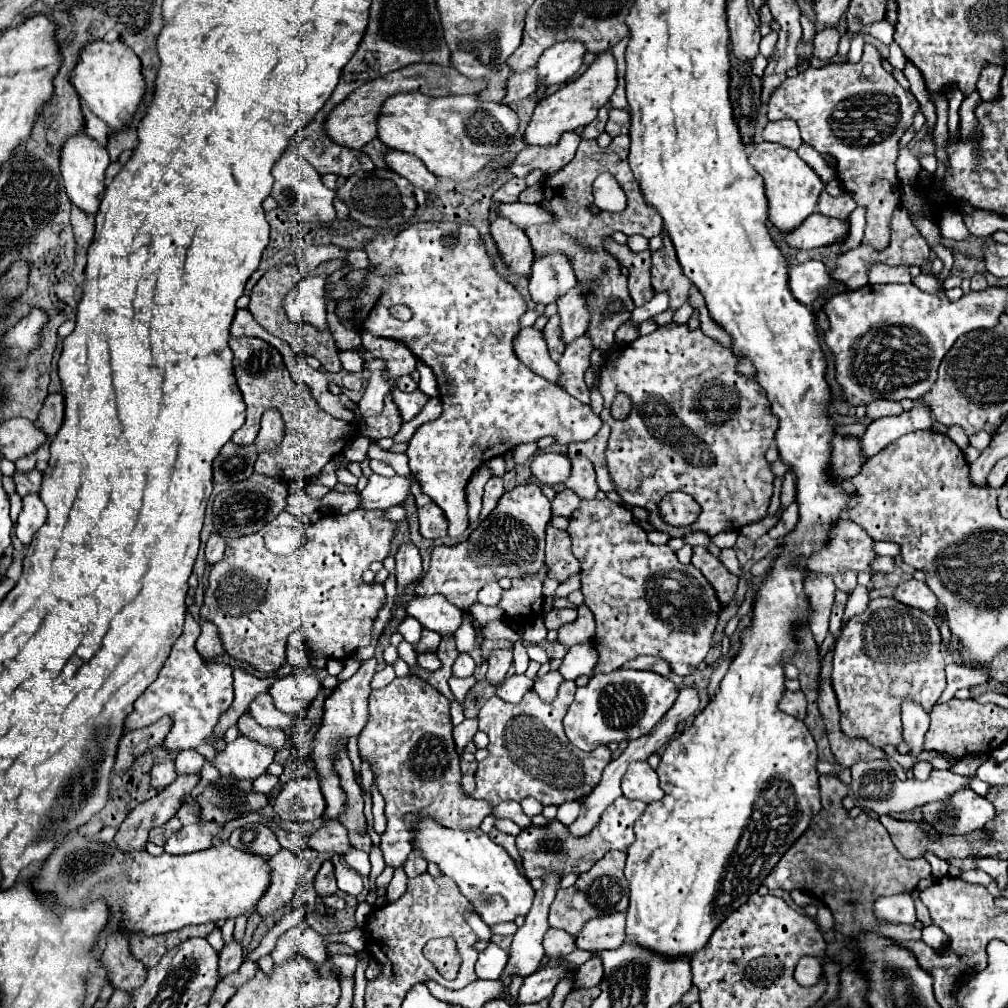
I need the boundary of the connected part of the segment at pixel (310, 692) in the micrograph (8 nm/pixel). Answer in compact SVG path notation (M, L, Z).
M294 671L280 677L270 687L270 695L274 699L274 705L282 713L302 717L304 713L308 713L312 699L318 695L318 689L320 681L314 675L308 675L304 671Z

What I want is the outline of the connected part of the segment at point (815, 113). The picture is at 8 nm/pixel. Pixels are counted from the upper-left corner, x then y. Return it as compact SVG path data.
M866 43L864 55L858 63L828 63L824 67L810 67L798 73L794 79L782 81L780 87L774 89L768 103L768 121L776 119L792 119L798 123L802 141L818 149L822 155L832 155L836 159L838 179L842 179L844 189L854 197L858 205L866 207L866 233L862 245L874 247L882 251L890 245L890 219L900 205L900 193L892 193L892 187L898 185L896 177L896 157L898 157L898 141L904 131L912 125L914 115L920 105L916 97L902 89L902 85L888 73L880 63L880 51Z

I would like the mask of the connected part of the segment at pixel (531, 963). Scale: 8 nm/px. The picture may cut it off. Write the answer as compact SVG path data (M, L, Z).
M544 877L544 883L546 887L536 893L536 901L530 913L526 915L524 925L514 933L508 965L500 977L504 987L508 987L512 973L518 973L522 977L534 973L540 967L540 961L544 957L542 937L548 929L548 907L554 901L560 877Z

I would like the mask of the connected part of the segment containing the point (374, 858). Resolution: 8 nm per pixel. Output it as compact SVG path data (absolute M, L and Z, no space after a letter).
M372 845L372 849L370 849L370 863L370 890L376 890L376 877L378 877L380 873L382 873L382 869L384 869L384 859L382 859L382 851L378 849L378 845Z

